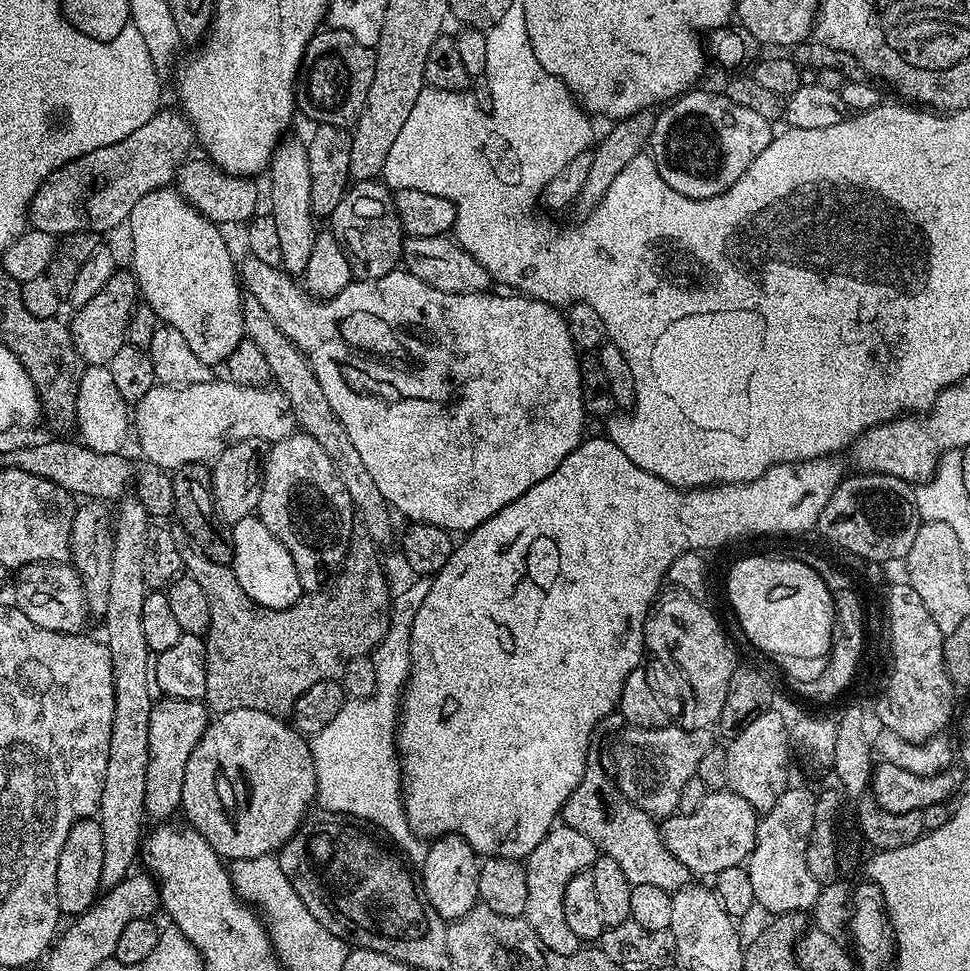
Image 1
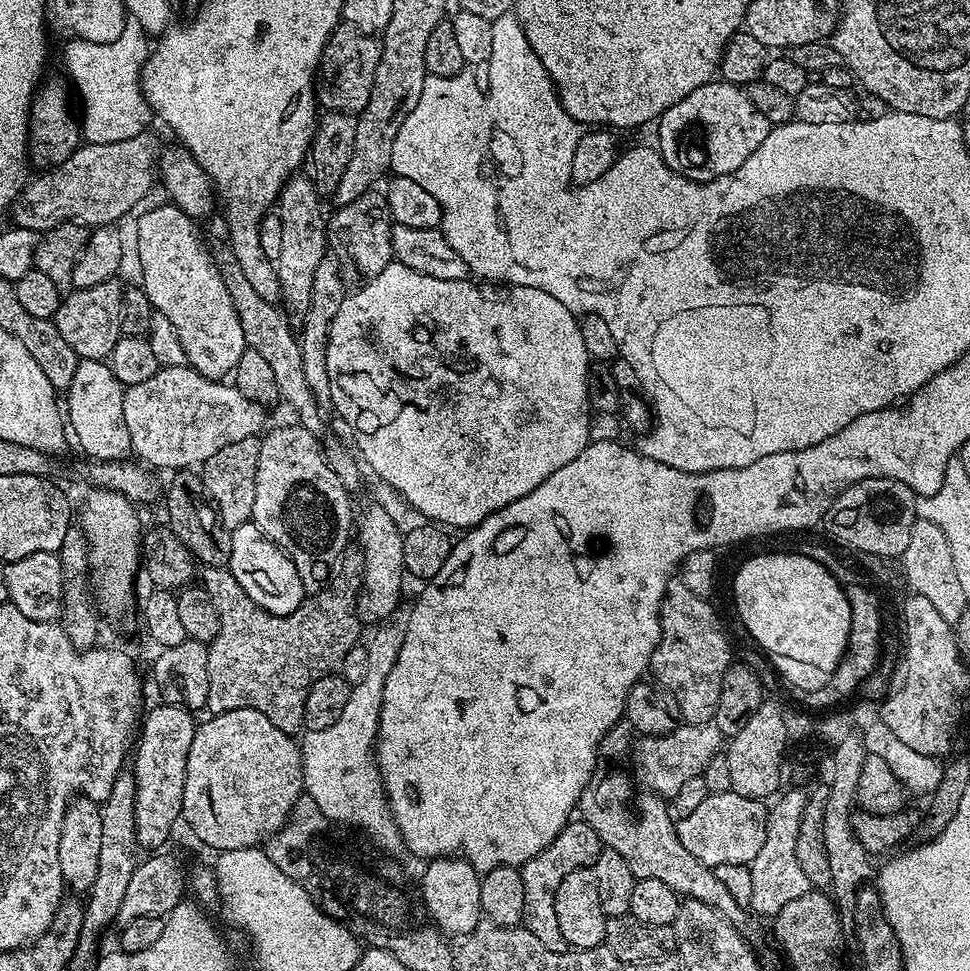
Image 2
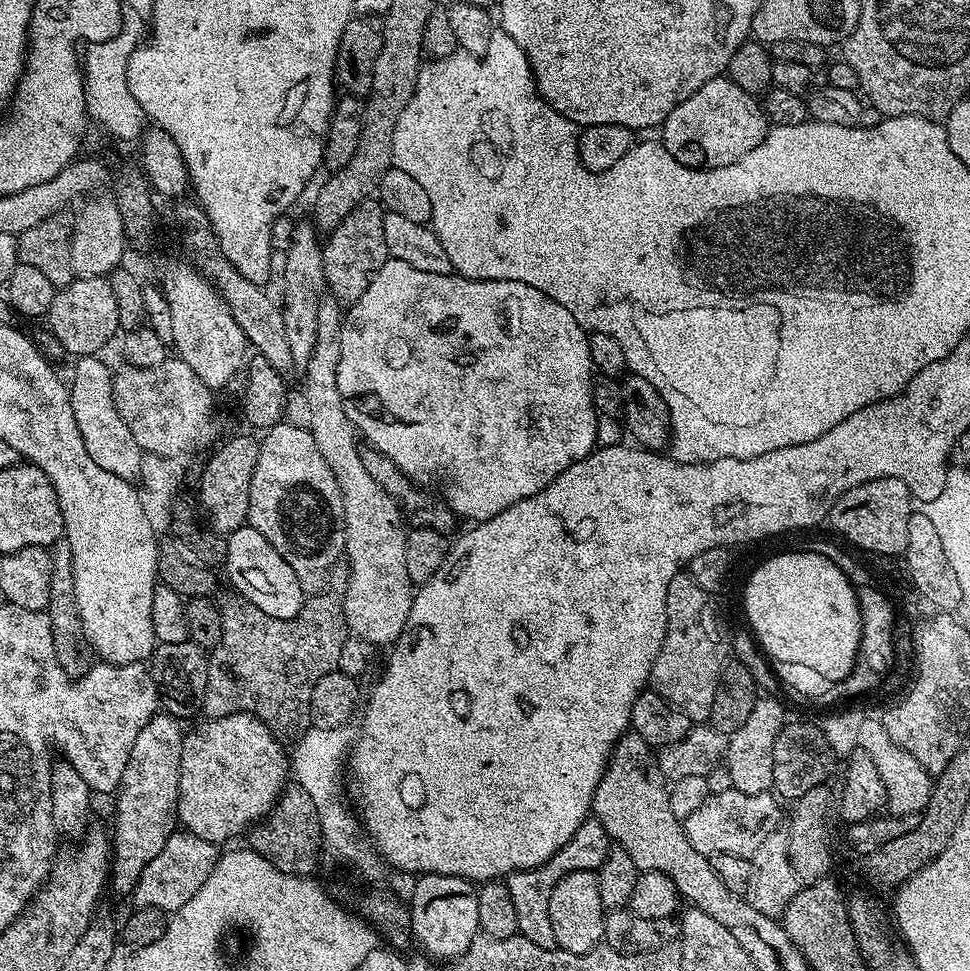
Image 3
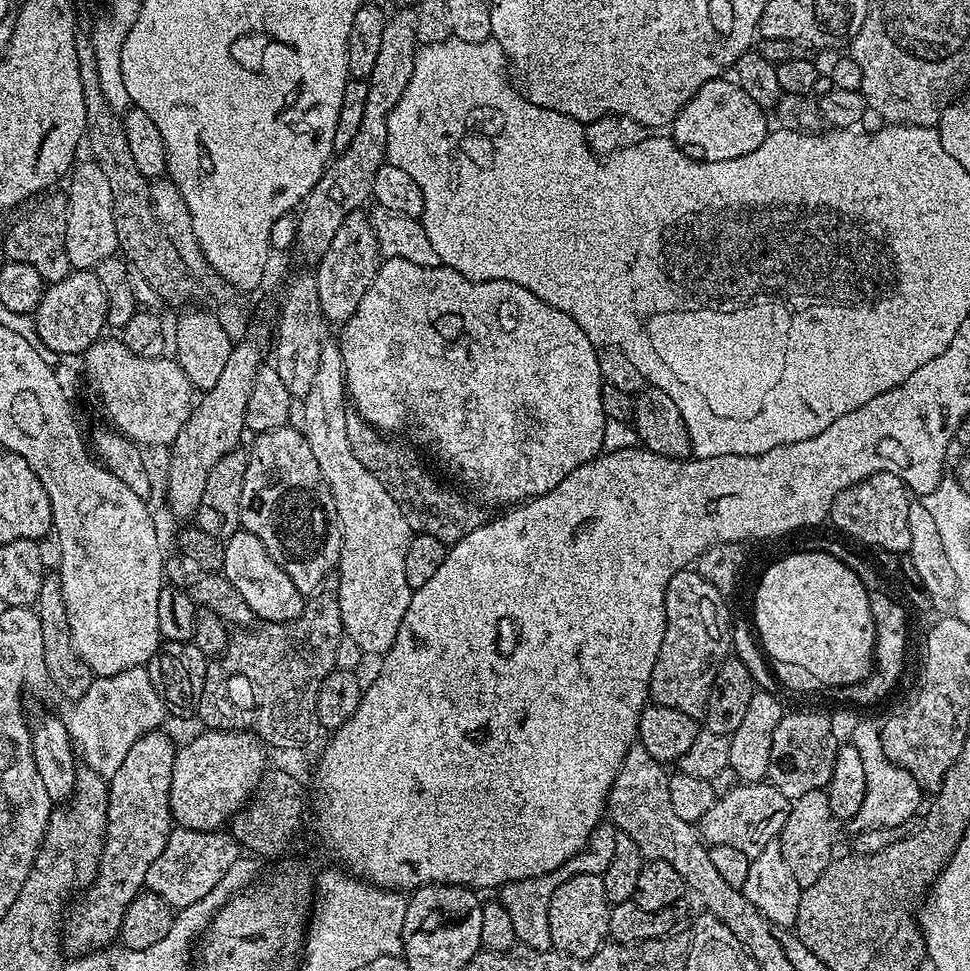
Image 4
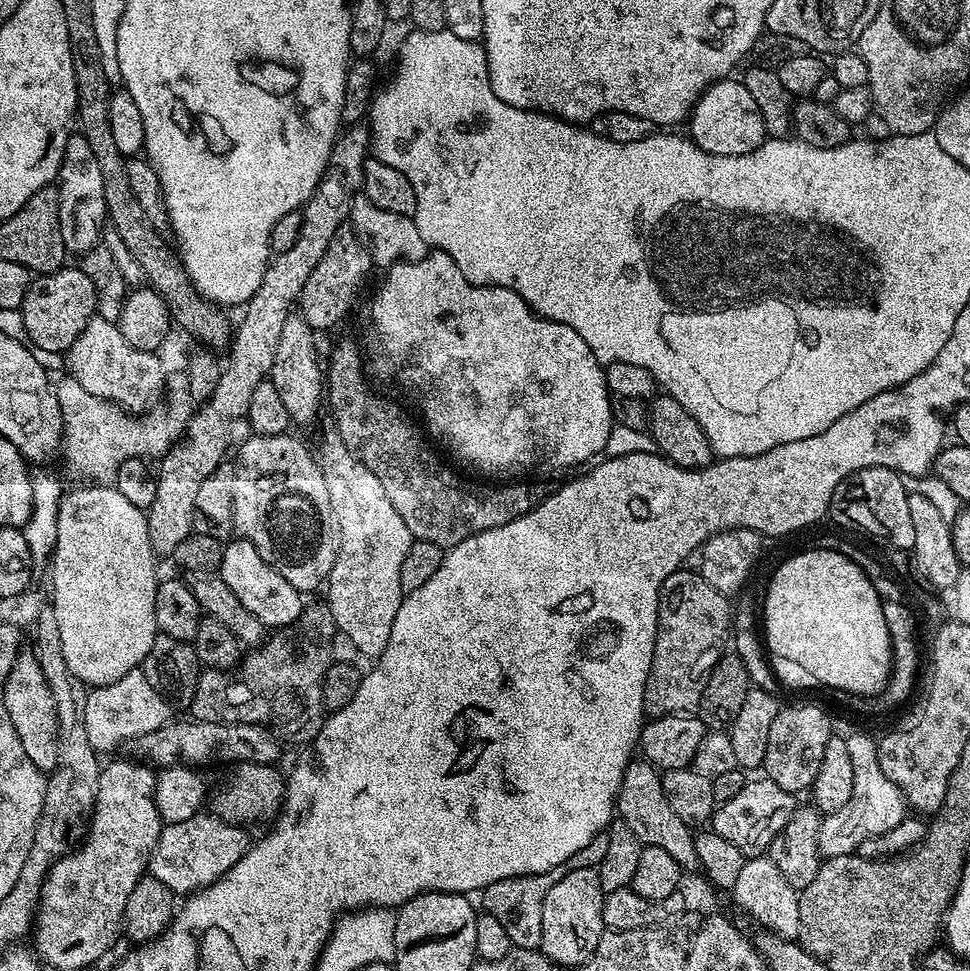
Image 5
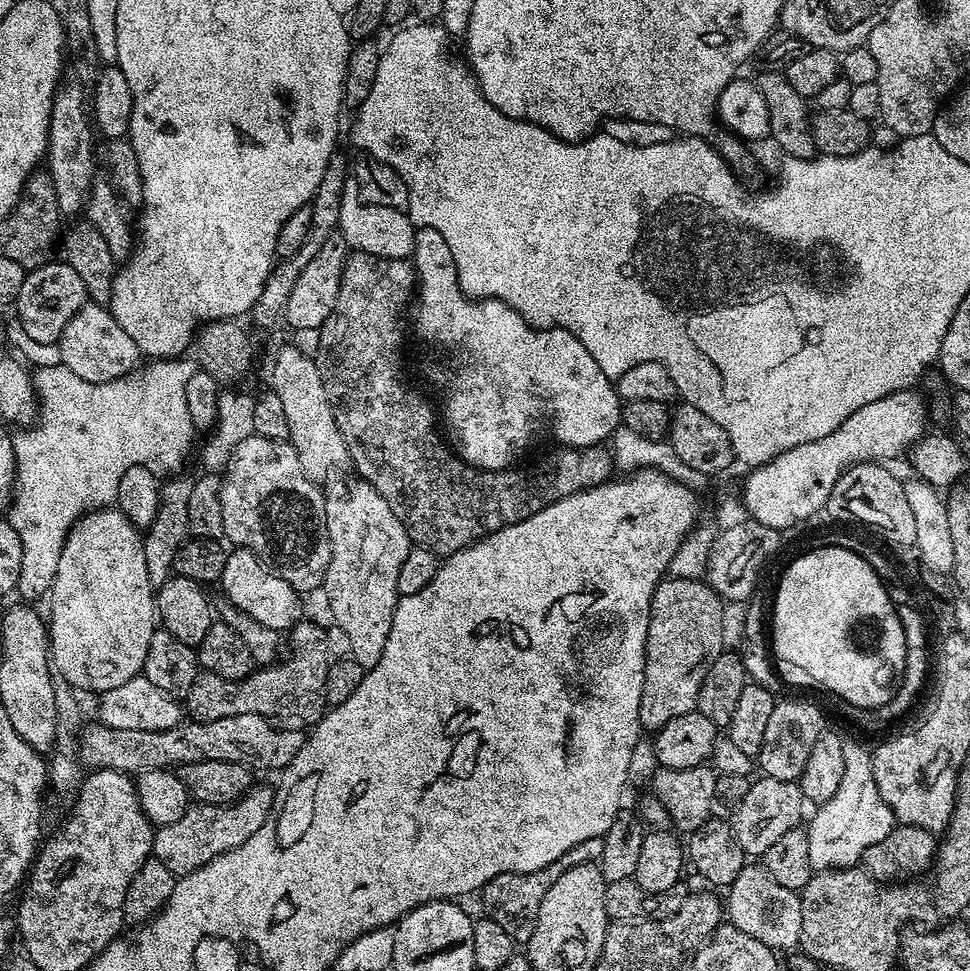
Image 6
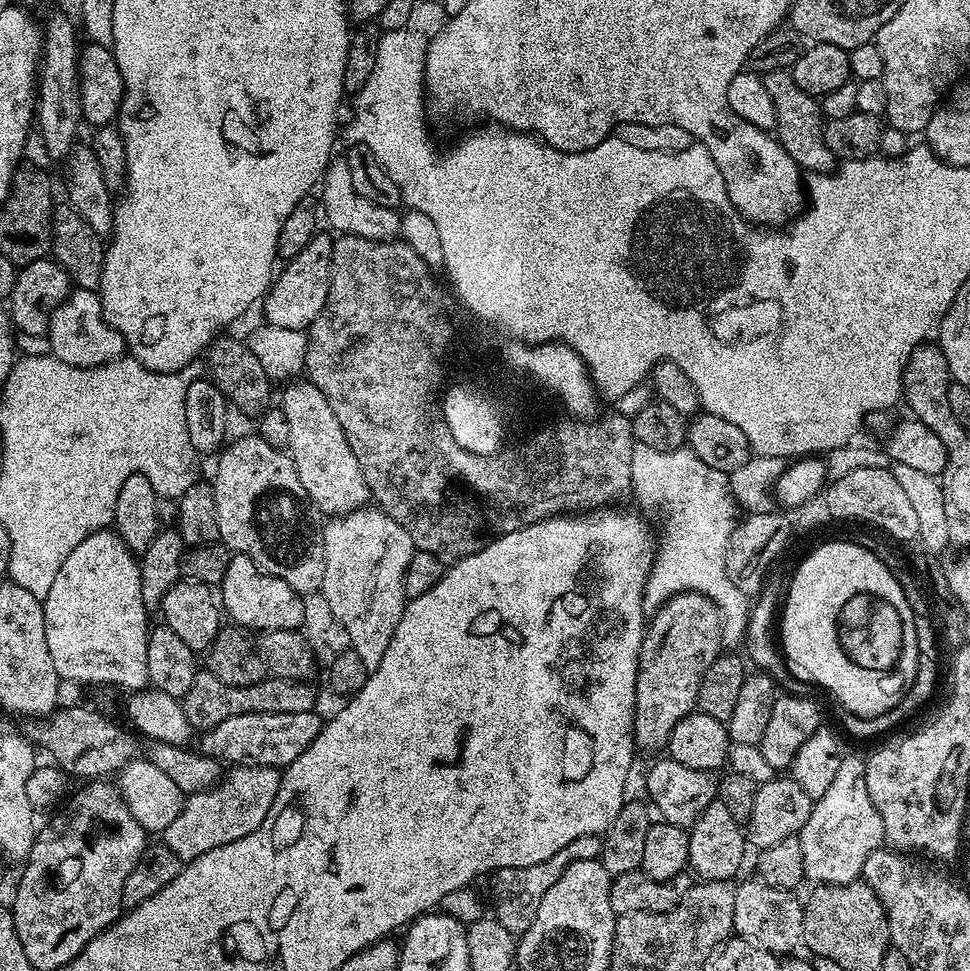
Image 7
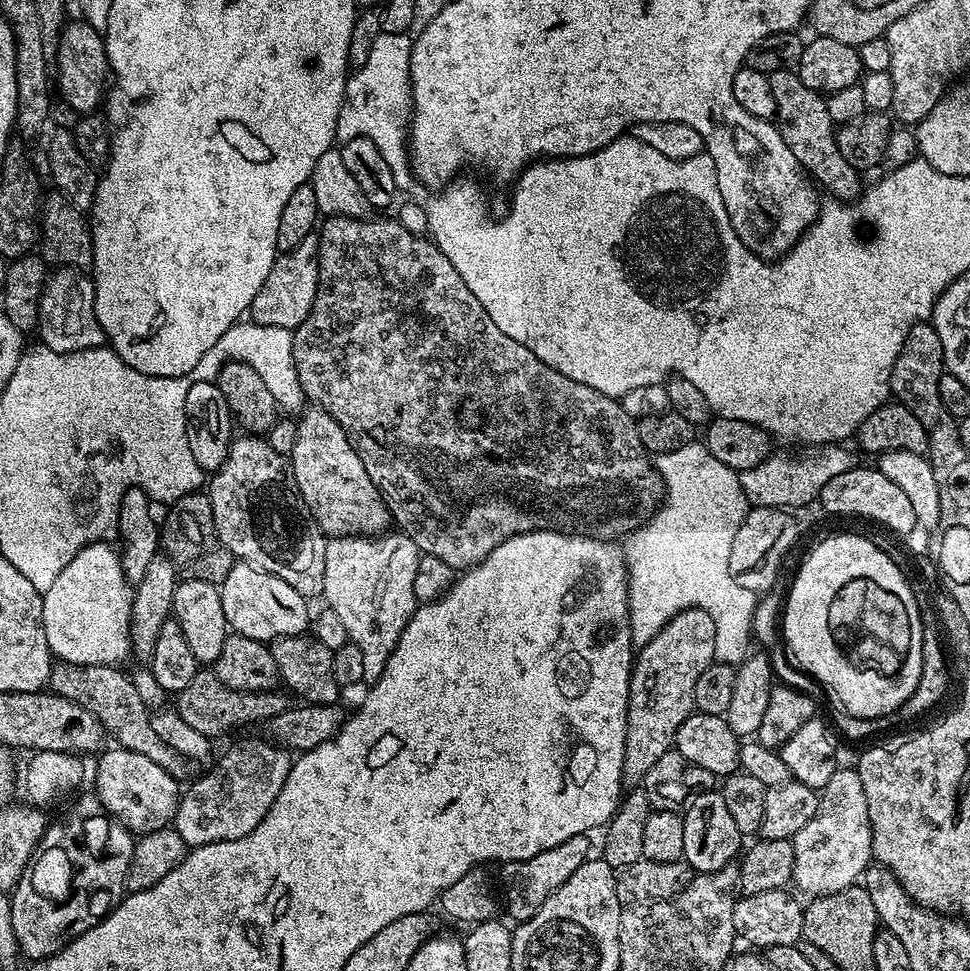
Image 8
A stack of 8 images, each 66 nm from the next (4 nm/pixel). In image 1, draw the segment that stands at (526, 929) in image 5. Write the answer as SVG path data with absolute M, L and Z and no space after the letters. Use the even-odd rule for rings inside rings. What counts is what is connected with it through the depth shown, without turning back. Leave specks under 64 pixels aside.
M561 823L552 827L534 846L534 850L523 861L526 870L526 910L523 917L528 925L538 934L544 947L554 950L554 954L574 954L579 952L582 942L570 925L566 922L564 899L566 898L566 882L574 878L574 874L591 869L598 855L598 849L582 830L574 830L569 824Z

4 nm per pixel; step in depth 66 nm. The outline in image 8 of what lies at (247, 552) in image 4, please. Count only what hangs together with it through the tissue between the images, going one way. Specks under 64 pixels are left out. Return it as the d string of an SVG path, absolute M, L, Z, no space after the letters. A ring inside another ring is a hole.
M233 563L226 582L219 585L222 614L226 614L229 629L237 636L271 642L280 636L298 636L310 628L309 601L294 586L282 582L274 574L255 568L252 564Z

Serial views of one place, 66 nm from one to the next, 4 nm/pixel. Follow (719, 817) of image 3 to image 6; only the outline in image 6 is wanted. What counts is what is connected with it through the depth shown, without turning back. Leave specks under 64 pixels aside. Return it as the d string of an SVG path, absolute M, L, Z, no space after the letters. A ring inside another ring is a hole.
M761 775L759 779L749 783L746 798L734 805L730 815L734 838L738 838L738 846L742 846L748 858L763 857L764 852L770 850L770 846L774 846L782 834L786 834L786 830L797 827L805 819L806 801L799 783L778 781L766 775Z

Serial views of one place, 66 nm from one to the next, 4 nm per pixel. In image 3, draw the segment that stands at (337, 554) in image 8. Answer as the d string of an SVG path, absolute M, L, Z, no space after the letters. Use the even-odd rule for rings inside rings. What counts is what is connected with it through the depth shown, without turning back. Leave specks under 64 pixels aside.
M330 294L321 295L314 350L302 366L304 412L308 415L306 427L312 433L314 446L318 446L318 454L326 458L340 487L344 511L343 555L346 560L348 556L348 585L342 595L344 621L348 623L349 633L369 646L391 646L406 626L414 595L413 582L406 574L406 528L399 524L402 520L400 505L370 478L366 466L362 466L358 436L348 422L344 399L338 394L341 323L340 301Z

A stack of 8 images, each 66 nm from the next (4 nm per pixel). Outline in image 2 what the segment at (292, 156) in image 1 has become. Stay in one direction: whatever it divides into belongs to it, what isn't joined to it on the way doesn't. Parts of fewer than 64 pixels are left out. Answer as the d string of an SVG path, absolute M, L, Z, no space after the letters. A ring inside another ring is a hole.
M304 174L293 176L280 191L278 213L282 222L282 250L274 261L283 303L288 303L289 313L297 314L307 312L310 307L314 270L318 270L318 262L325 260L329 251L326 216L320 213L321 197L317 193L315 183L305 176Z

